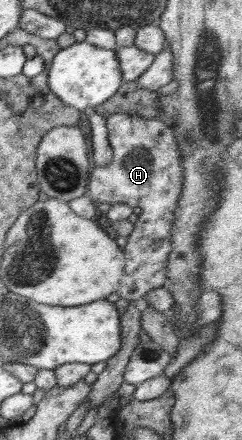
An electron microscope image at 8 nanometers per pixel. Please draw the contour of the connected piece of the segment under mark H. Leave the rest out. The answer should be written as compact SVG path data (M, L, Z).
M113 113L105 118L108 139L113 148L113 161L105 167L91 169L87 195L96 203L114 204L121 202L131 207L139 207L141 213L134 222L133 231L127 237L123 250L125 266L119 279L117 293L121 299L141 303L143 297L151 290L163 288L166 282L167 259L171 253L171 228L175 220L175 208L179 194L183 190L183 167L181 151L174 137L173 127L160 119L149 119L127 113Z

